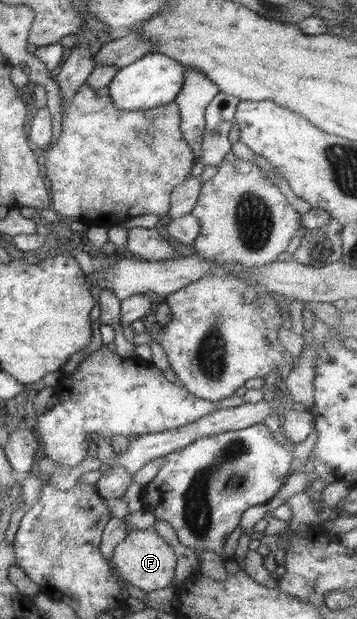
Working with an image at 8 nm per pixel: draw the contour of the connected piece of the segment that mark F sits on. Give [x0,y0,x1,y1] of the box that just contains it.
[112,528,176,593]

